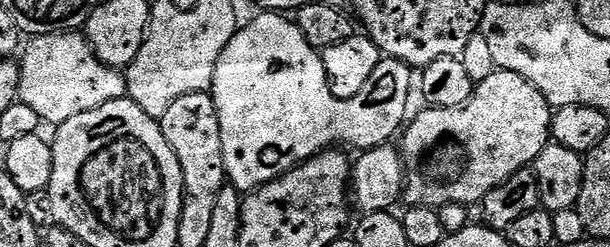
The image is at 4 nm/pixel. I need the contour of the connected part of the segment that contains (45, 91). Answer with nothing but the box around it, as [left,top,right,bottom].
[19,31,127,124]

